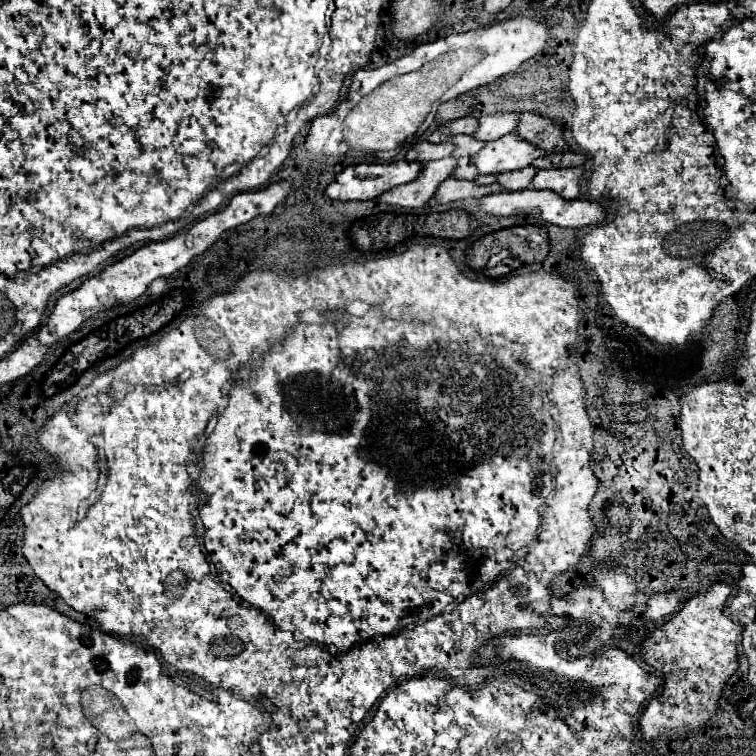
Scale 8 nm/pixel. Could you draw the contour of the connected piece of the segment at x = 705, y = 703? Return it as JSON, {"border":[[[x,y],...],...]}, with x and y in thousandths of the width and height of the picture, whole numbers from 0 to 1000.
{"border":[[[942,774],[934,787],[910,792],[884,824],[873,827],[852,848],[852,874],[878,890],[878,917],[862,925],[847,948],[852,978],[876,975],[878,970],[892,978],[897,967],[902,972],[921,967],[923,959],[931,959],[944,946],[955,903],[976,882],[974,845],[981,837],[981,829],[955,811],[963,787],[963,774]]]}

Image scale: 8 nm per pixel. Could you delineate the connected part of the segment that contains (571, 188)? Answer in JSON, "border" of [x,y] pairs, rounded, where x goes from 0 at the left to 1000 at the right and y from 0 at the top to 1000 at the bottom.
{"border":[[[770,221],[712,226],[698,250],[709,250],[709,253],[728,250],[728,253],[738,255],[743,263],[762,263],[767,258],[767,234],[770,234],[770,229],[772,229]]]}

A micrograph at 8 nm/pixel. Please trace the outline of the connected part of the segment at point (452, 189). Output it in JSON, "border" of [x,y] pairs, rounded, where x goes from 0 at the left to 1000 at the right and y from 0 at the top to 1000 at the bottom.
{"border":[[[593,234],[590,239],[585,239],[585,245],[577,250],[577,258],[574,263],[585,271],[590,269],[598,269],[598,266],[611,266],[611,263],[619,263],[619,261],[627,261],[627,263],[635,263],[640,258],[651,258],[651,255],[659,255],[661,253],[661,245],[651,242],[651,245],[630,245],[627,239],[608,239],[608,237],[598,237]]]}

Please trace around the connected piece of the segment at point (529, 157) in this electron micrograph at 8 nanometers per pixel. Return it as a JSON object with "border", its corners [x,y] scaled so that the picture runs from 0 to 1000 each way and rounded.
{"border":[[[675,176],[651,189],[643,189],[630,202],[627,216],[638,231],[661,231],[693,224],[712,208],[720,208],[720,200]]]}

